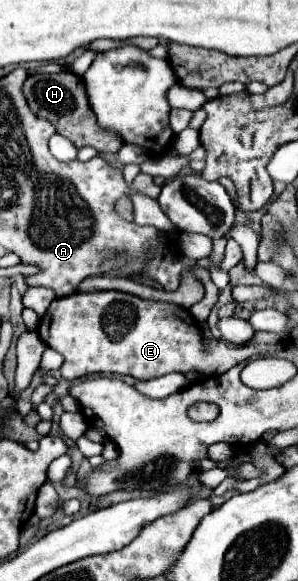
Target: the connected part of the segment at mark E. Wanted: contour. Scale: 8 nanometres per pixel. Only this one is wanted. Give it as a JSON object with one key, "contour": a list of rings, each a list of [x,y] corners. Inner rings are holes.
{"contour":[[[75,292],[55,298],[37,328],[41,340],[57,350],[65,362],[59,368],[65,380],[87,374],[129,374],[137,380],[151,380],[171,372],[201,372],[219,376],[235,364],[257,356],[277,352],[281,344],[229,346],[217,338],[205,338],[193,316],[177,306],[155,300],[141,300],[125,292]]]}

